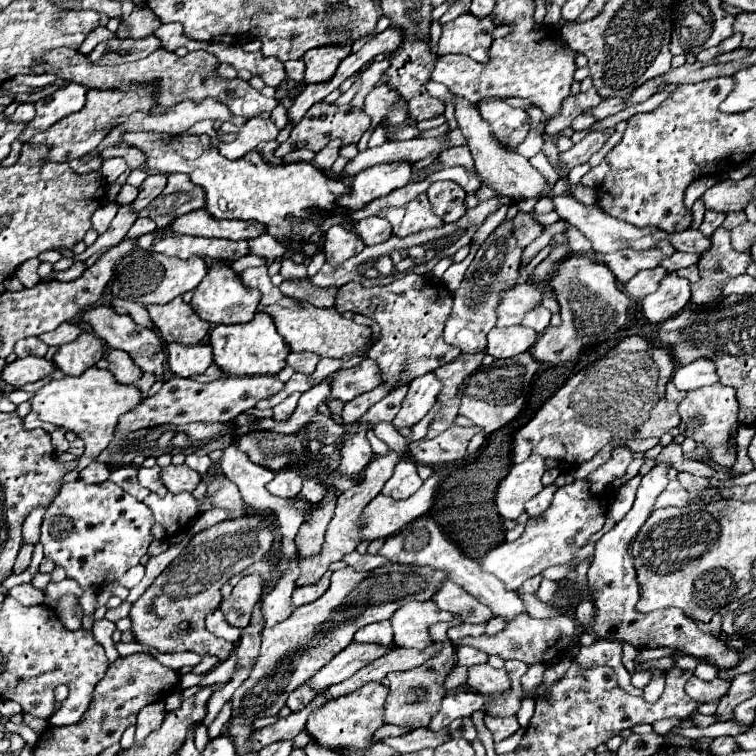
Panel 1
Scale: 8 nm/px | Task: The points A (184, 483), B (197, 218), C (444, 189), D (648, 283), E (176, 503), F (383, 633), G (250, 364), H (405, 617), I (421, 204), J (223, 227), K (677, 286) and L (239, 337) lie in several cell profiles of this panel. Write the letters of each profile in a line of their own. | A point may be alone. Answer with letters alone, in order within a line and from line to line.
A
B J
C
D
E
F
G L
H
I
K

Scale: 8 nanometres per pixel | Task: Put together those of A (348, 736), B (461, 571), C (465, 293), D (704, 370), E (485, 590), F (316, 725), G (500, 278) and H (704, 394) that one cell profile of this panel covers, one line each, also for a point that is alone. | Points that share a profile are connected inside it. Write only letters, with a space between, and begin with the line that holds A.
A F
B E
C G
D
H

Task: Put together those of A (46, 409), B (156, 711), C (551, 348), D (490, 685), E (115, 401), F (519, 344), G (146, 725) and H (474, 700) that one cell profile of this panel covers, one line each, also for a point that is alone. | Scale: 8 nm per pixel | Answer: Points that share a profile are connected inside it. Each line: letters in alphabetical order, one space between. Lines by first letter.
A E
B G
C
D
F
H

